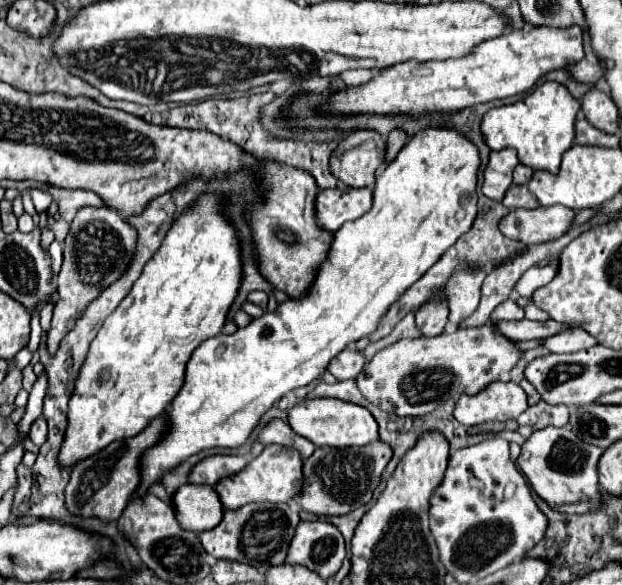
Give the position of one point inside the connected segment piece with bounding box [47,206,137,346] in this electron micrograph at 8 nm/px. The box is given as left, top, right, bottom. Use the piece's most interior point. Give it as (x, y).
(100, 245)

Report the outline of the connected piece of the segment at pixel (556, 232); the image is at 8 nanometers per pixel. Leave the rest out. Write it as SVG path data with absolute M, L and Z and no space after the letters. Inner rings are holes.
M539 206L535 210L519 208L511 210L509 216L499 222L499 230L511 240L521 240L523 244L539 244L563 236L571 226L573 216L575 212L565 206Z

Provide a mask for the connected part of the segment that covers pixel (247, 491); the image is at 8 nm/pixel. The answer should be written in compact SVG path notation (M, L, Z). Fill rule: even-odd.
M277 444L265 446L265 450L255 460L251 460L243 472L221 480L215 488L219 492L223 506L229 510L237 510L249 502L289 502L301 492L303 486L301 466L303 460L297 450L277 446Z

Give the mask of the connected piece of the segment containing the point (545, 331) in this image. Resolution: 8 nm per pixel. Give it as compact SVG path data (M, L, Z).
M497 320L497 322L489 322L489 324L493 324L493 328L497 328L497 332L501 332L501 336L509 336L511 340L541 340L541 338L549 338L567 328L565 324L559 324L555 320L547 320L547 322Z

